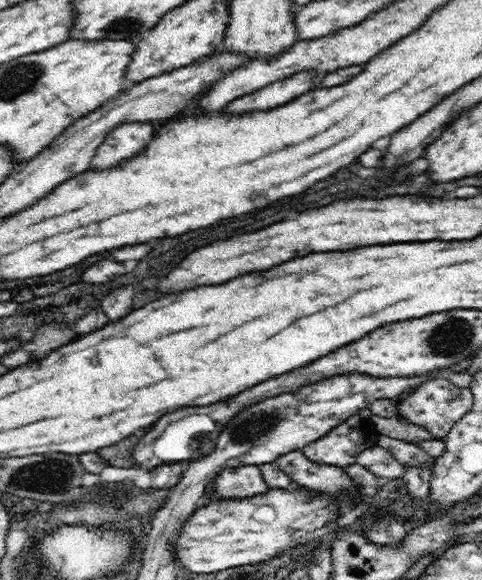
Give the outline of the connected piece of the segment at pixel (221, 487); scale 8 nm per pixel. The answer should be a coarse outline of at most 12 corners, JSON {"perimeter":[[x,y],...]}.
{"perimeter":[[259,465],[222,470],[210,491],[241,499],[268,489]]}

